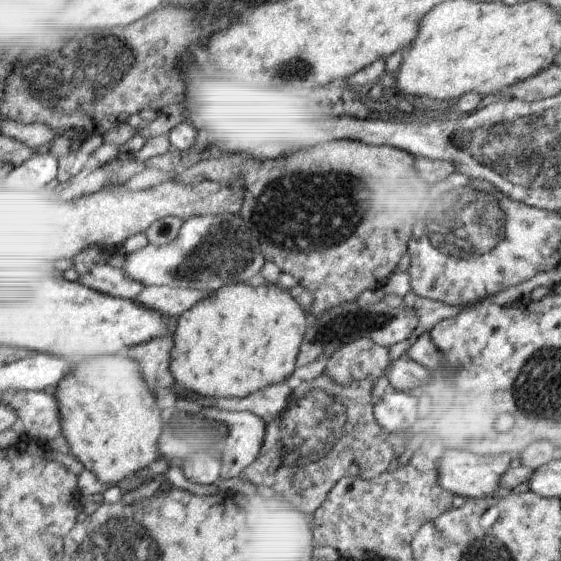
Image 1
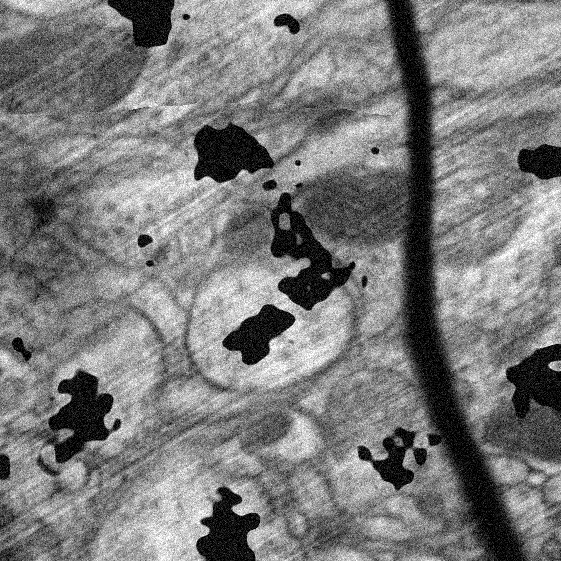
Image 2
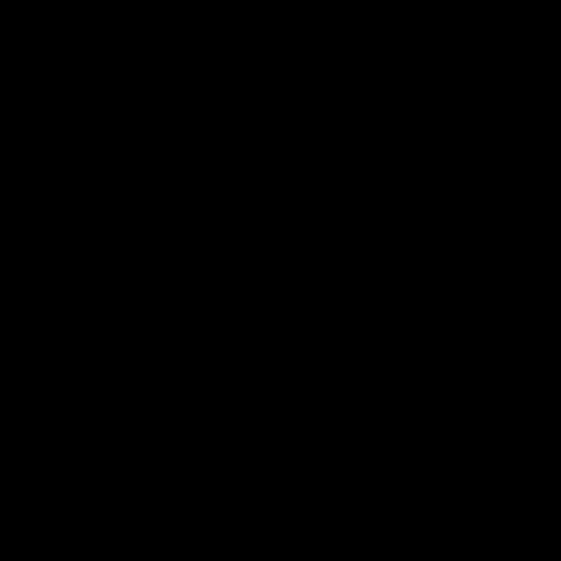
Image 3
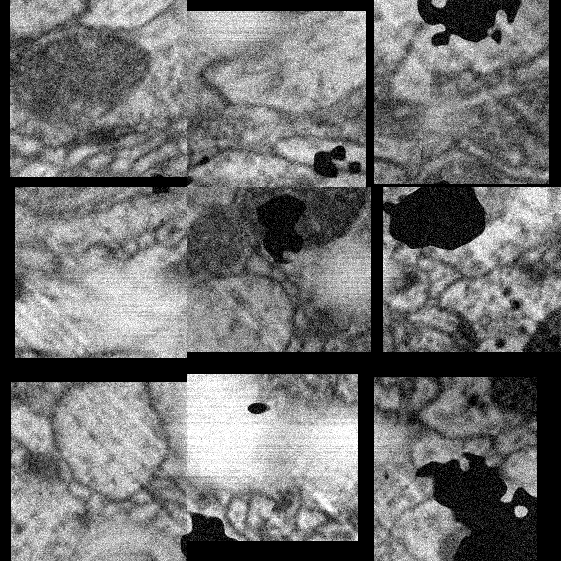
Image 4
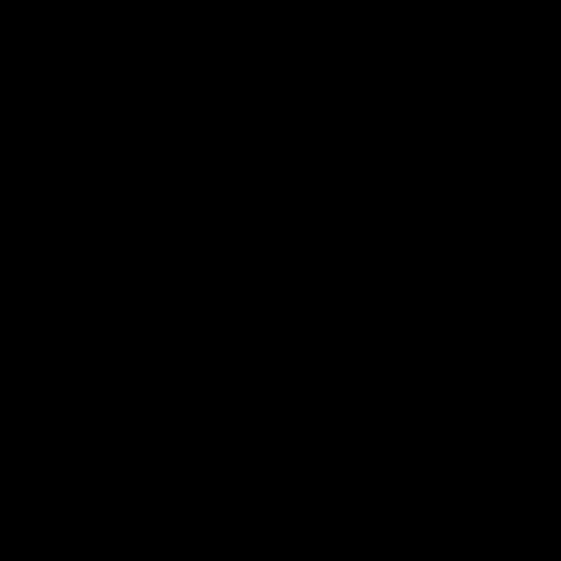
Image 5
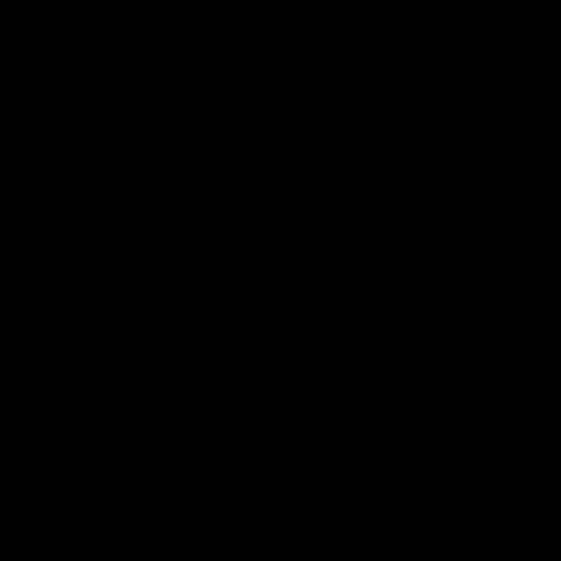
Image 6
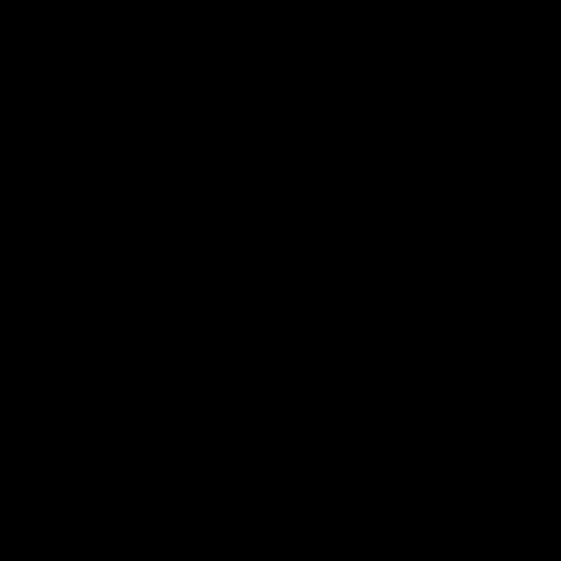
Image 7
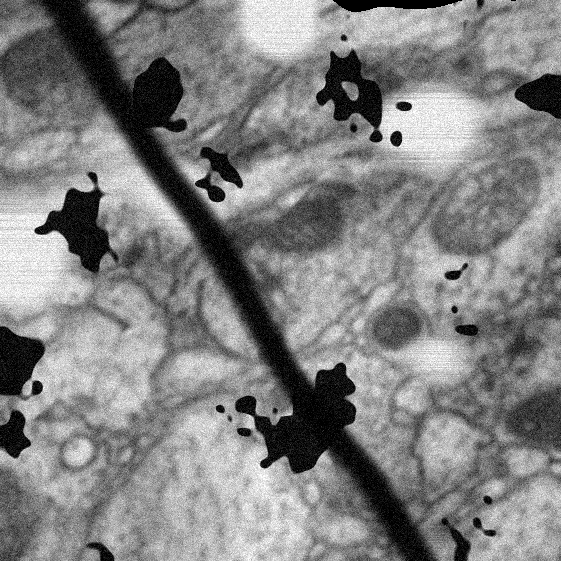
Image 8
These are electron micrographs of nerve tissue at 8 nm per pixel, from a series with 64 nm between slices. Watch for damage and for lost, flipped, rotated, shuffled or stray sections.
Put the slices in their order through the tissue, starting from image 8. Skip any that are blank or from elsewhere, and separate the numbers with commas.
8, 2, 4, 1

